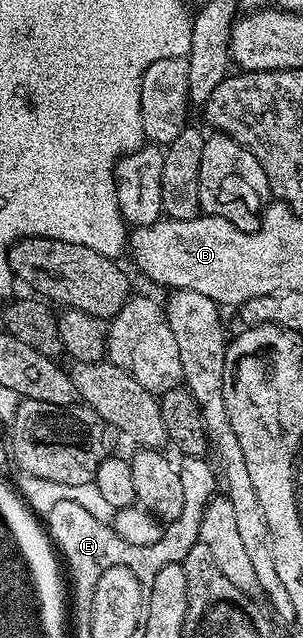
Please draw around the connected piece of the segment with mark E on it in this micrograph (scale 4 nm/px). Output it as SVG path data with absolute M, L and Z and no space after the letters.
M187 457L182 462L179 471L177 467L177 482L183 508L179 510L179 516L164 526L161 541L153 545L129 545L129 541L125 541L115 532L114 526L97 521L91 510L85 505L77 505L77 501L57 501L47 508L45 531L52 544L61 552L61 559L71 583L79 579L79 587L87 591L91 583L101 581L108 573L118 572L115 570L120 567L123 570L120 572L137 581L139 596L146 600L151 595L153 577L157 577L157 573L165 569L165 565L182 563L189 554L189 549L199 543L201 517L216 494L212 468L206 458Z

